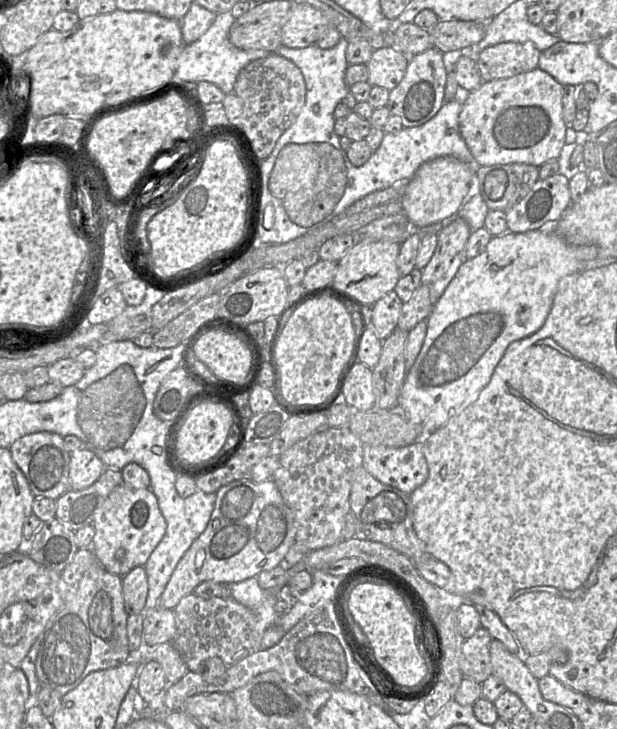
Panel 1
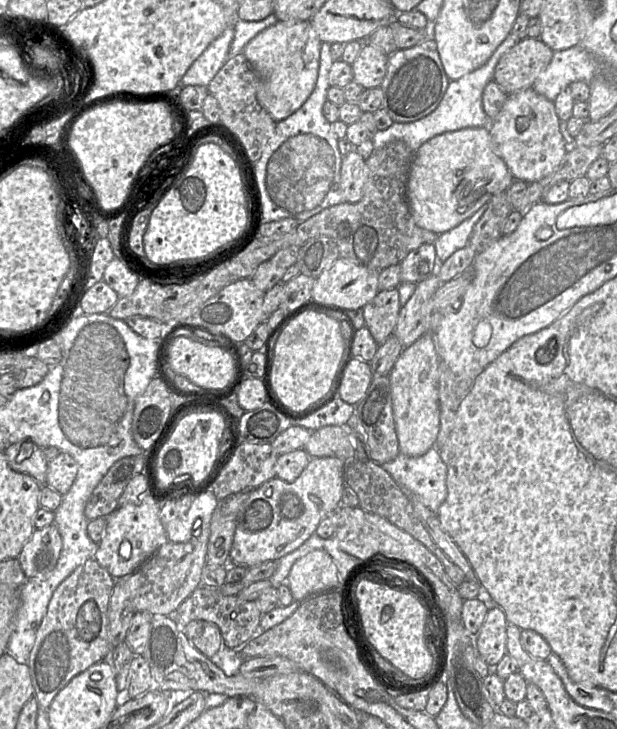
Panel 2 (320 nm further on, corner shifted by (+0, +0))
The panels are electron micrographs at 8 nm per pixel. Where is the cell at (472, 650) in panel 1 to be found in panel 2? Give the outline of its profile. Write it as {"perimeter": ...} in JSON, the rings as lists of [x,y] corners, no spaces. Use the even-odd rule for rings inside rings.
{"perimeter":[[[490,606],[476,637],[478,654],[493,669],[506,652],[508,621],[502,608]]]}

